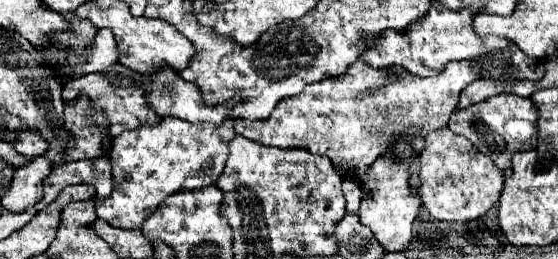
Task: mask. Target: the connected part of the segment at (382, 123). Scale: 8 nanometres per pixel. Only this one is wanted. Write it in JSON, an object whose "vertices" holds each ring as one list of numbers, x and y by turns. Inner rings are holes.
{"vertices":[[494,51,482,59,448,63,434,77,416,77,402,67,374,69,356,61,346,75,312,83,310,87,304,87,300,95,282,99,282,103,274,107,270,119,234,119,234,129,238,135,246,135,262,145,304,147,316,155,324,155,334,163,338,175,354,179,356,183,366,179,370,165,390,151,394,155,394,163,408,163,410,187,420,191,420,157,414,153,406,137,426,137,428,131,446,127,450,113,458,105,460,91,468,83,482,79,486,69,512,69,510,59,512,51]]}

